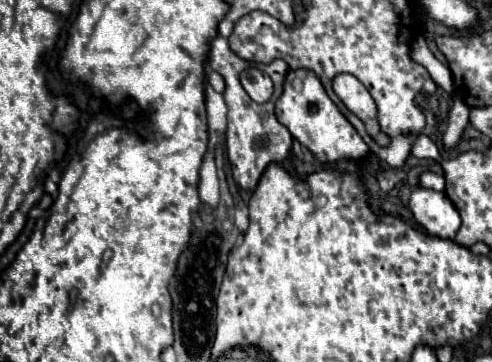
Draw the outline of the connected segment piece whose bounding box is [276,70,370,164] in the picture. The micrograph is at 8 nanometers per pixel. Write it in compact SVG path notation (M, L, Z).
M290 70L284 82L284 94L276 102L276 118L286 126L302 146L306 146L318 162L336 164L366 158L368 146L354 130L354 126L340 114L336 104L328 98L324 86L312 70Z

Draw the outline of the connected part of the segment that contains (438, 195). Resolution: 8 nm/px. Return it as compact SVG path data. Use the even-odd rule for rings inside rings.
M416 188L410 194L410 210L414 220L432 236L454 238L460 228L460 216L454 204L442 192Z

